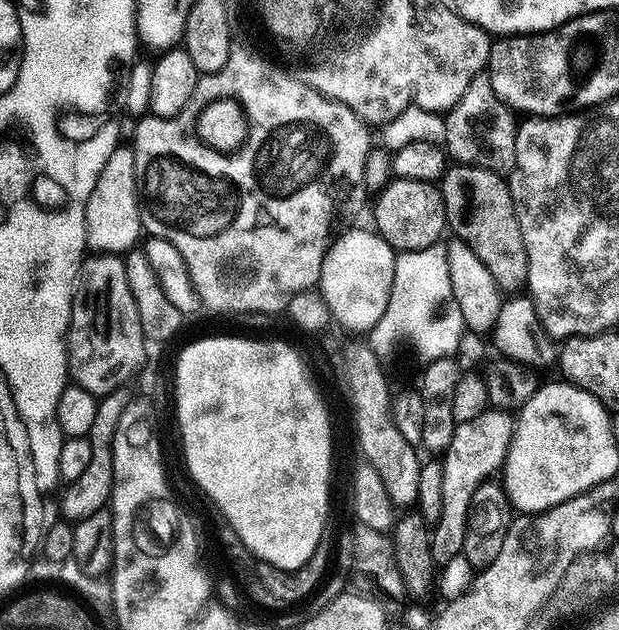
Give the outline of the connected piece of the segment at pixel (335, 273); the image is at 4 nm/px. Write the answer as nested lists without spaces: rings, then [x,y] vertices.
[[[373,229],[346,231],[331,242],[320,269],[317,290],[322,292],[333,322],[346,331],[368,333],[384,317],[392,293],[396,252]]]

